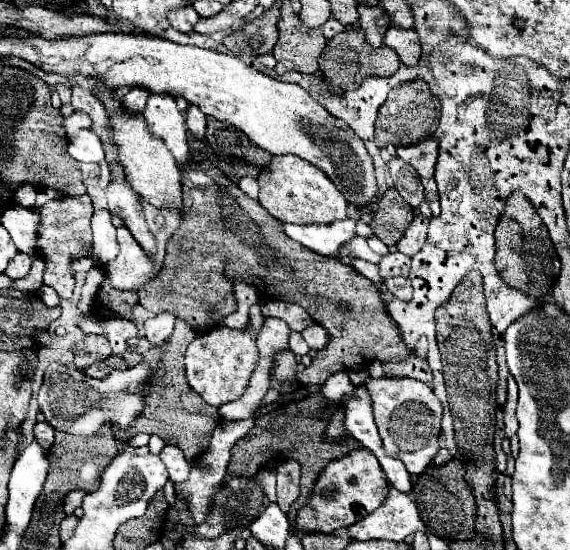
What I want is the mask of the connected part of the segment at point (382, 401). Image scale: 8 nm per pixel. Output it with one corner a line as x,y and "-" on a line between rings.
369,379
367,389
373,399
375,423
383,439
385,453
405,463
411,475
421,475
439,451
439,431
443,407
429,385
415,379

